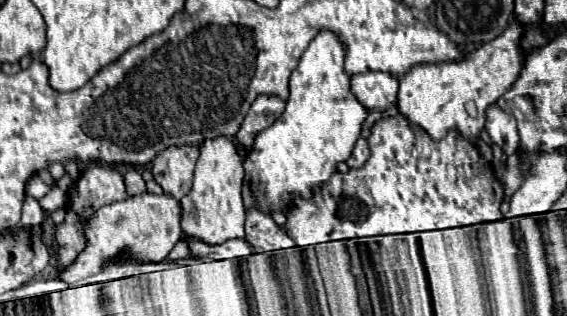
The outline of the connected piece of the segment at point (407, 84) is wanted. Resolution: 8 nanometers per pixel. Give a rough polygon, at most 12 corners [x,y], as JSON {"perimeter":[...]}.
{"perimeter":[[523,24],[459,62],[417,64],[397,110],[475,142],[521,72]]}

